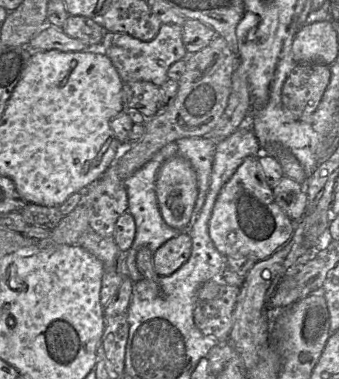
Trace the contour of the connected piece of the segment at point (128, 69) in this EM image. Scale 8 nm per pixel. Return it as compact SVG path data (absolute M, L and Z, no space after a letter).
M173 23L161 24L157 35L149 41L141 41L127 33L107 31L101 47L124 83L149 81L161 86L168 79L168 68L188 55L182 41L182 26Z

